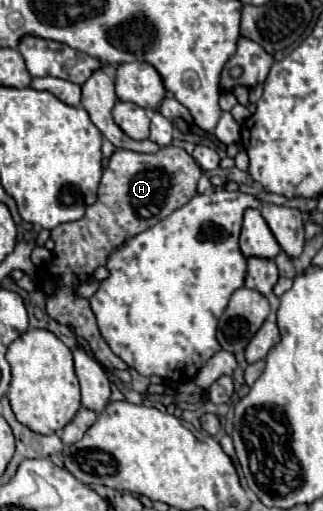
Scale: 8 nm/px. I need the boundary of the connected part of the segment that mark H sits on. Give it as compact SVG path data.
M165 146L155 154L117 150L109 158L109 164L103 172L95 204L85 210L81 220L67 222L51 230L55 248L51 252L51 262L47 264L47 276L55 280L55 288L53 294L45 294L47 314L59 324L71 326L75 334L89 344L97 360L107 368L125 368L125 362L115 356L109 344L103 340L89 300L77 296L77 288L91 278L99 266L105 266L109 256L123 246L125 240L149 230L177 208L185 206L197 194L199 178L199 164L183 148Z

